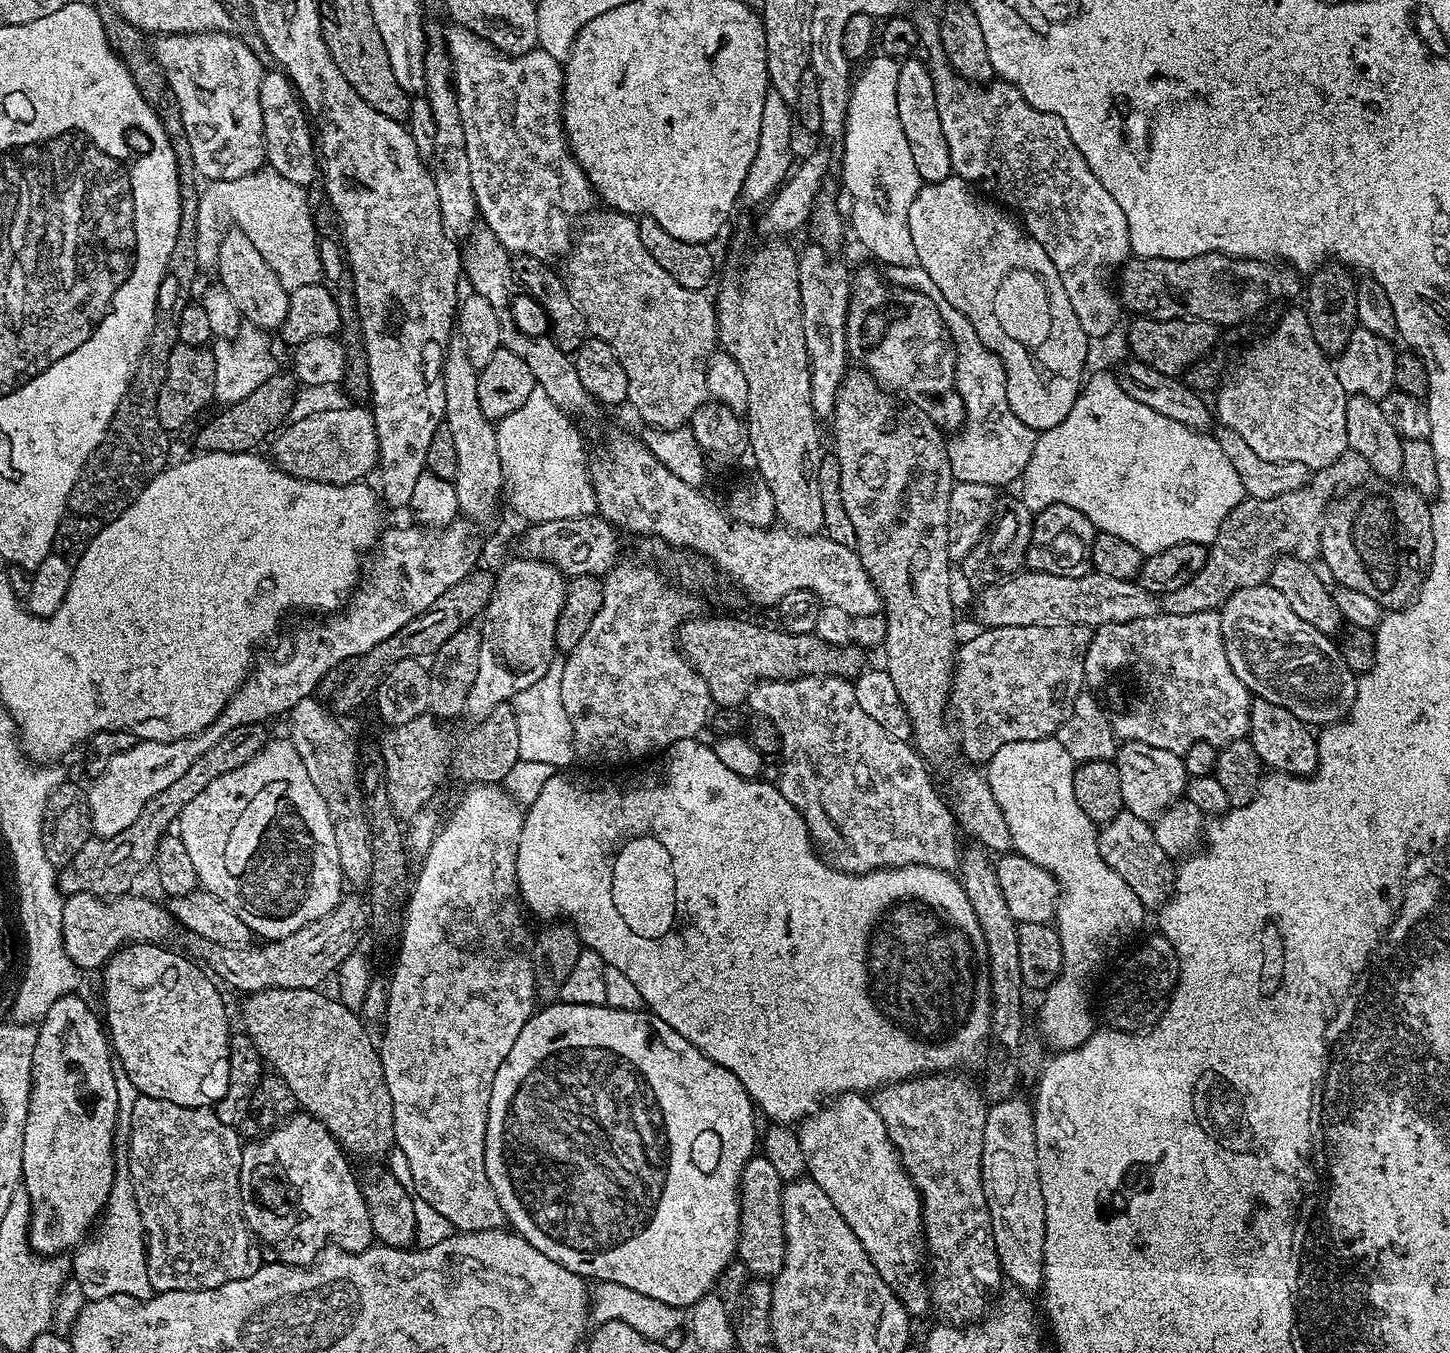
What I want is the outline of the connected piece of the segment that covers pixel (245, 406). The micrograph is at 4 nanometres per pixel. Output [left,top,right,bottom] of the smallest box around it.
[197,371,298,454]

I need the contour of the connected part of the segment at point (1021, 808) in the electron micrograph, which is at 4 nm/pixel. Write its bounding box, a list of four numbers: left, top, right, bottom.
[986,738,1146,1052]

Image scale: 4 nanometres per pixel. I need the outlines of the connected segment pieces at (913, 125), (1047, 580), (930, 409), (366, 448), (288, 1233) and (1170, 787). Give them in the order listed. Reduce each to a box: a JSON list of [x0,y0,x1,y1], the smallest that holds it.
[[896,58,953,184],[976,570,1158,630],[866,288,965,431],[275,406,380,484],[240,1114,374,1265],[1114,740,1189,822]]

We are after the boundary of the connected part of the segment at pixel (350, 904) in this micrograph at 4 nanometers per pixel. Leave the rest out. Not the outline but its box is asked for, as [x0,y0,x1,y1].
[190,895,370,994]

